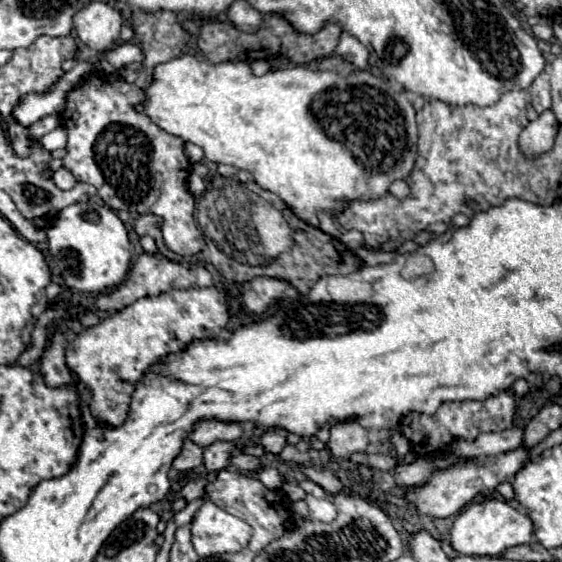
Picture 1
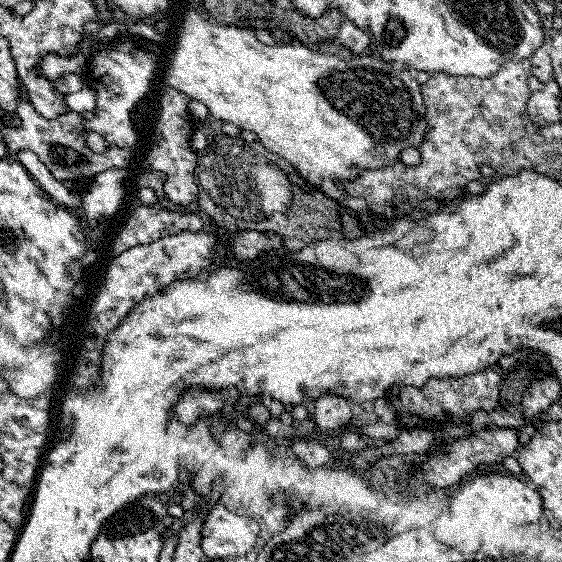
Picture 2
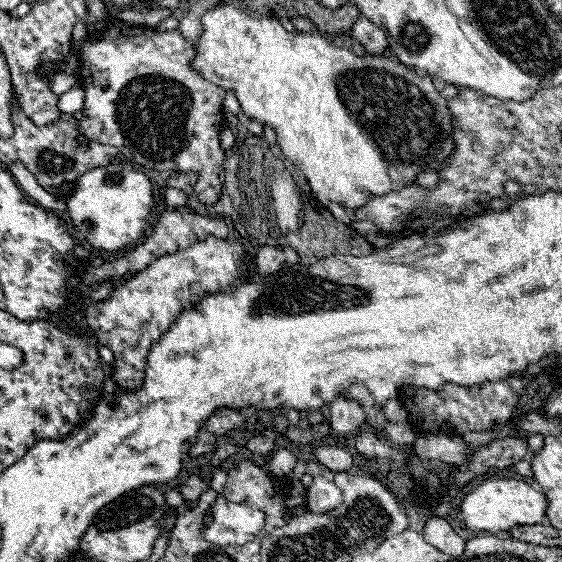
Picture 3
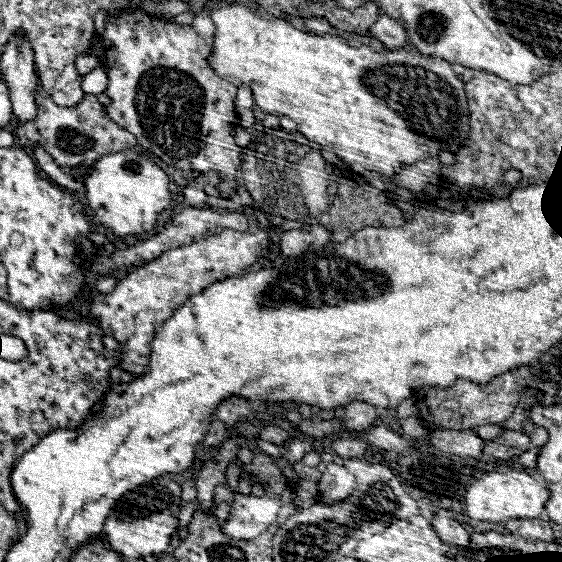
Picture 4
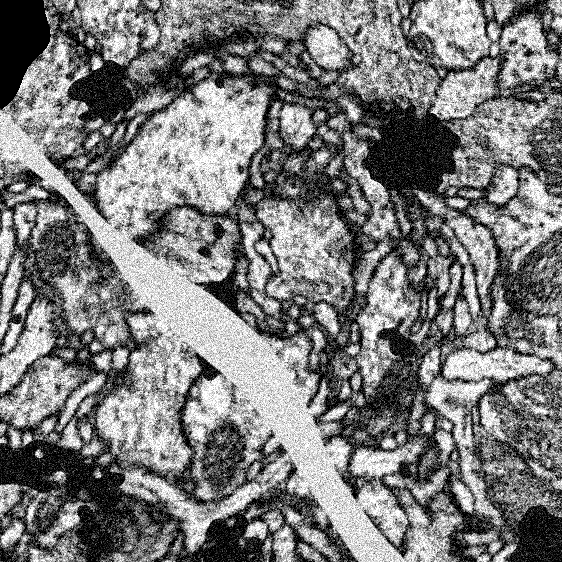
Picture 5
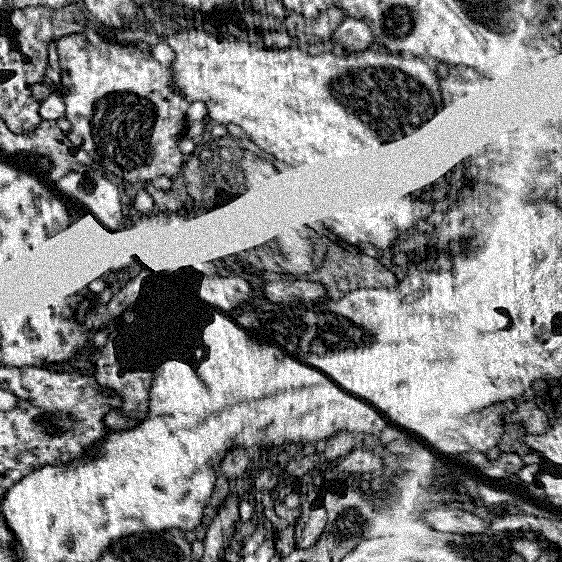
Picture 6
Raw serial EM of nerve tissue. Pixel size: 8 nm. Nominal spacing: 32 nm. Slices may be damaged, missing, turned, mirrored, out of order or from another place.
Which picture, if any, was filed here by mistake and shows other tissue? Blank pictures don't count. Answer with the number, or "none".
5

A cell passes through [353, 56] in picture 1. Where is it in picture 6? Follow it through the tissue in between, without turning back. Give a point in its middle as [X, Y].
[353, 34]

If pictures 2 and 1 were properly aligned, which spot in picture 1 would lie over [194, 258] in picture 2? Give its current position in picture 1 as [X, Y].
[208, 315]

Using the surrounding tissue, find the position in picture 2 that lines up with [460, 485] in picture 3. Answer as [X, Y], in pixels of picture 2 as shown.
[447, 481]

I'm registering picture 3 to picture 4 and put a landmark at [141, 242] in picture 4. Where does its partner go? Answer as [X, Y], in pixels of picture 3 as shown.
[129, 252]

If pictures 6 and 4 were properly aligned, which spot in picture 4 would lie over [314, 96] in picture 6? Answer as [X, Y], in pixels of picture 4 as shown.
[350, 85]

